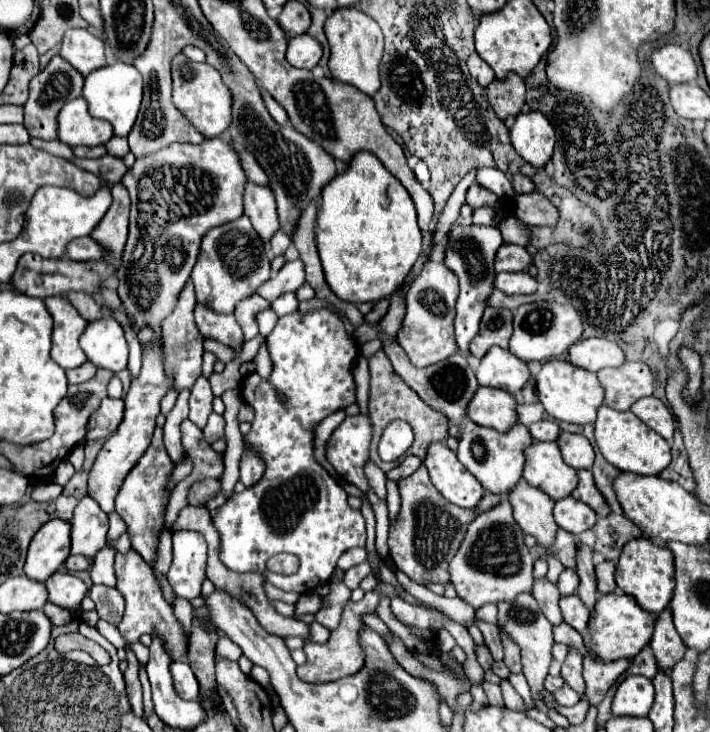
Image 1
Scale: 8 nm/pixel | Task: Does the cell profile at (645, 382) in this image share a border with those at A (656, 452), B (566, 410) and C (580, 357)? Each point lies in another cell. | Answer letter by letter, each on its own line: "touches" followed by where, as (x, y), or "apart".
A: touches (615, 408)
B: touches (602, 386)
C: touches (608, 366)

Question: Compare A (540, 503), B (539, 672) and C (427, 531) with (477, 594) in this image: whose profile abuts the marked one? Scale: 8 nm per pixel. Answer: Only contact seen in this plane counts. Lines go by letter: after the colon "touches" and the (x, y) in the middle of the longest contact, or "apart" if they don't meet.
A: touches (514, 517)
B: touches (516, 597)
C: touches (458, 547)

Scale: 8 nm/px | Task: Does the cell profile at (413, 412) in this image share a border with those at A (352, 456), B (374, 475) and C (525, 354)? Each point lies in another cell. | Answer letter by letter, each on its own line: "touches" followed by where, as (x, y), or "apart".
A: touches (371, 435)
B: touches (377, 464)
C: apart

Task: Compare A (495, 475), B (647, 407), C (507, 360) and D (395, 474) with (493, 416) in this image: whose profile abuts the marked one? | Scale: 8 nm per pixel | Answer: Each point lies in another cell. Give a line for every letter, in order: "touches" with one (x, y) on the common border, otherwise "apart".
A: touches (491, 427)
B: apart
C: touches (497, 388)
D: apart

